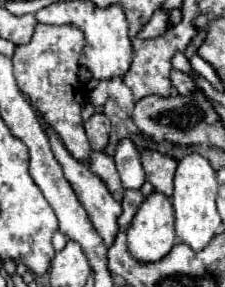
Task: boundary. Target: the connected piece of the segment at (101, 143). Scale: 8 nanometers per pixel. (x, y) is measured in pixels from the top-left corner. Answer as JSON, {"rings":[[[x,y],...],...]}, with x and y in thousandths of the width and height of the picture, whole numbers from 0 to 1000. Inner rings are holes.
{"rings":[[[418,394],[382,429],[382,470],[418,526],[453,526],[480,505],[489,470],[489,415],[462,394]]]}

